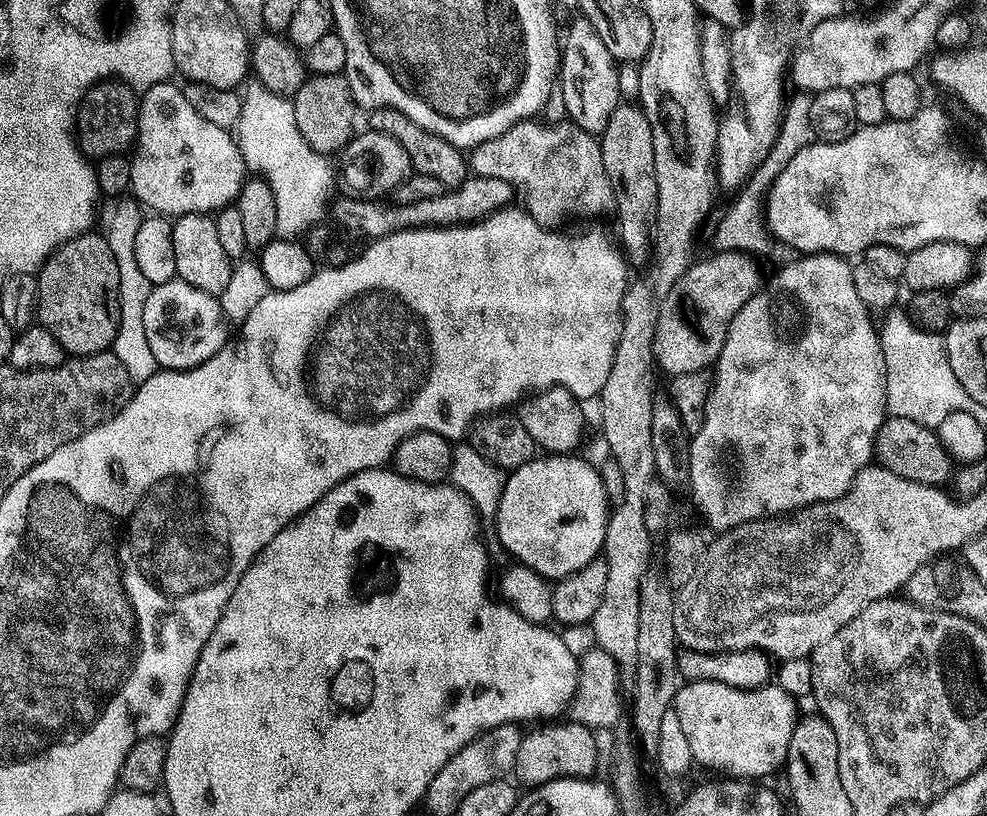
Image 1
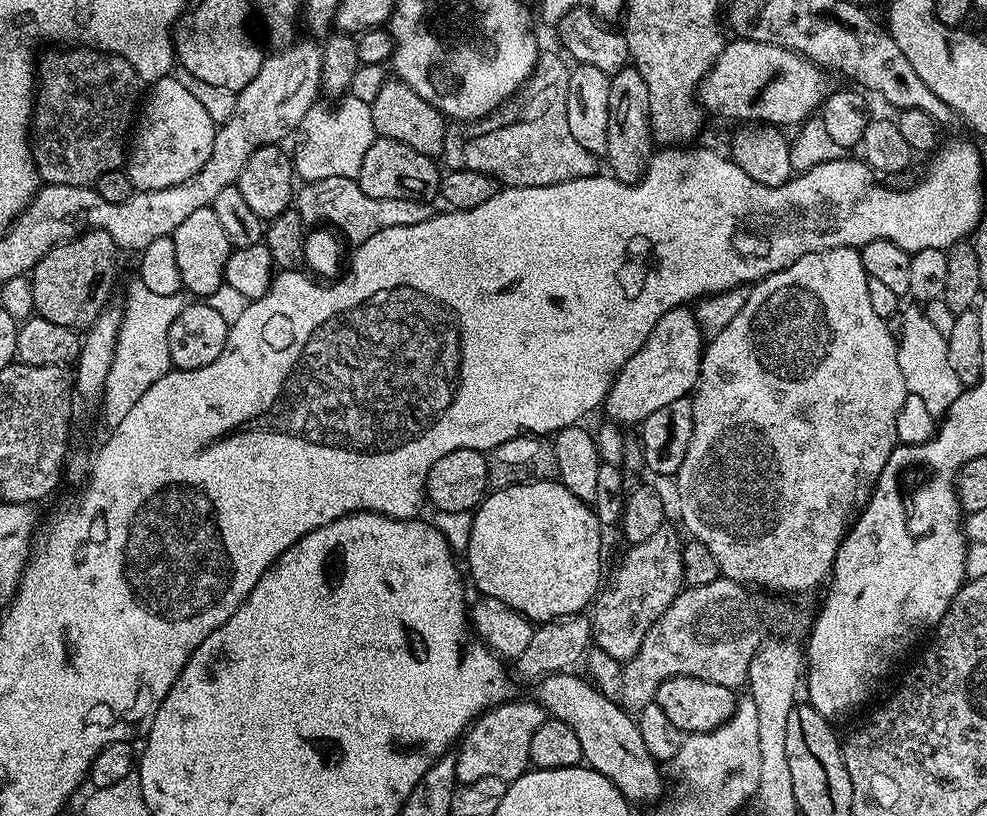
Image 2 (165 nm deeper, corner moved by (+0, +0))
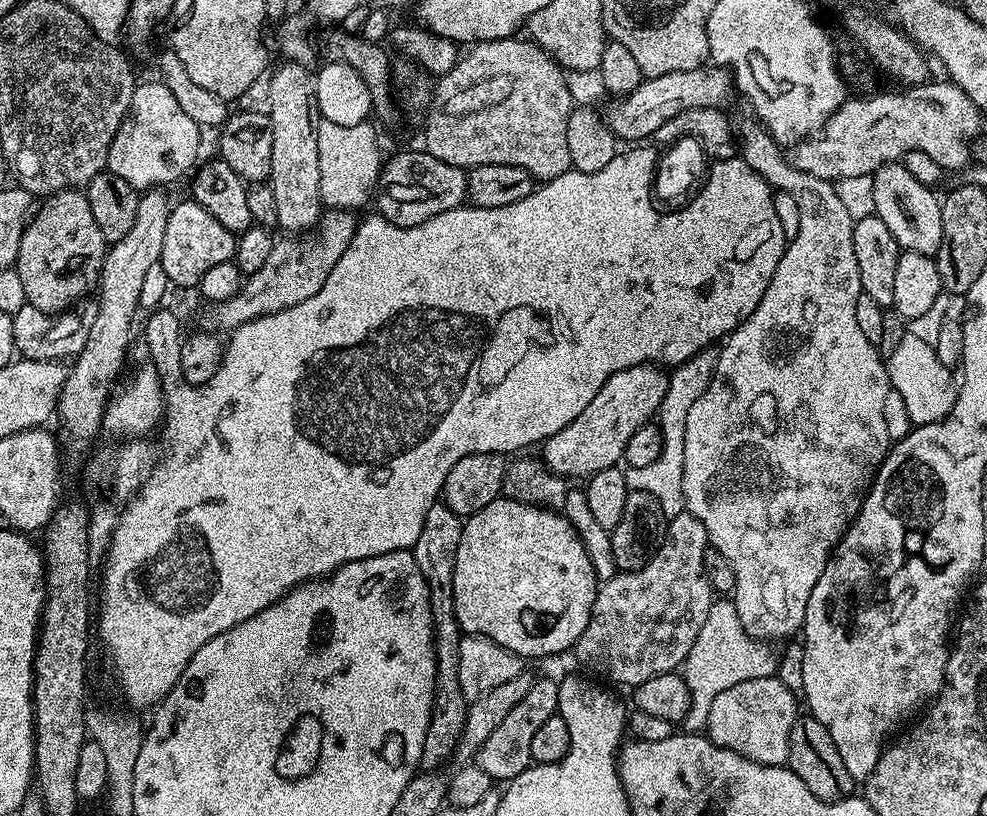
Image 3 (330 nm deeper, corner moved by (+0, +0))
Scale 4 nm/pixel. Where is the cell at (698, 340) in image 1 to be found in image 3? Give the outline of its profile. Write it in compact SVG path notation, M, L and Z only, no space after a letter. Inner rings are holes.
M639 364L610 374L610 378L606 378L602 390L598 390L598 394L594 394L594 402L590 402L590 406L586 406L586 410L582 410L582 414L578 414L578 418L574 418L574 422L570 422L570 426L562 426L562 430L558 430L558 434L543 441L544 465L554 474L565 478L571 478L571 476L587 478L598 470L617 467L623 461L626 442L630 442L634 430L649 423L659 413L660 403L668 389L668 376L660 372L663 371L657 365Z

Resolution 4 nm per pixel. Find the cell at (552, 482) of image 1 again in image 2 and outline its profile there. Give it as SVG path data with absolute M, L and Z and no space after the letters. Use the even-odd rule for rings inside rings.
M559 479L529 480L526 484L497 488L489 491L472 512L470 546L466 553L468 572L480 596L505 604L537 625L574 616L583 613L602 588L600 531L602 525L591 504L566 490Z

